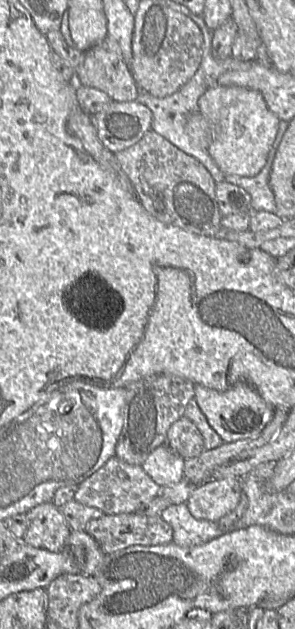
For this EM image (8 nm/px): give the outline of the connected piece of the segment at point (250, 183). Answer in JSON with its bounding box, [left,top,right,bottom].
[225,148,278,213]

